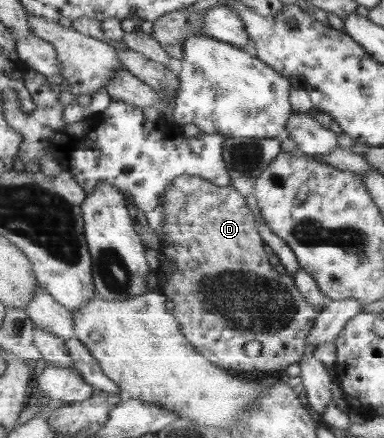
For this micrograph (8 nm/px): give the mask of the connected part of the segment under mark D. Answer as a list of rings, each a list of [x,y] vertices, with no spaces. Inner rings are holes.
[[[181,176],[177,178],[167,188],[164,199],[164,206],[166,209],[167,219],[165,220],[164,232],[165,238],[159,237],[162,244],[160,252],[160,266],[157,269],[158,287],[169,300],[174,304],[173,312],[176,320],[180,322],[181,329],[187,340],[195,346],[198,353],[206,356],[214,365],[219,368],[226,369],[228,372],[239,371],[279,371],[288,368],[291,364],[300,363],[303,360],[306,346],[308,346],[308,336],[311,335],[312,328],[315,327],[316,320],[320,316],[319,308],[314,308],[306,299],[306,297],[299,291],[294,277],[288,275],[286,272],[276,271],[276,266],[270,264],[268,254],[264,251],[263,236],[257,228],[256,218],[250,210],[250,206],[246,204],[246,196],[243,192],[238,192],[237,188],[227,186],[226,188],[216,186],[209,180],[204,180],[201,176]],[[257,340],[261,344],[262,349],[260,354],[254,358],[250,358],[244,350],[246,342]]]

